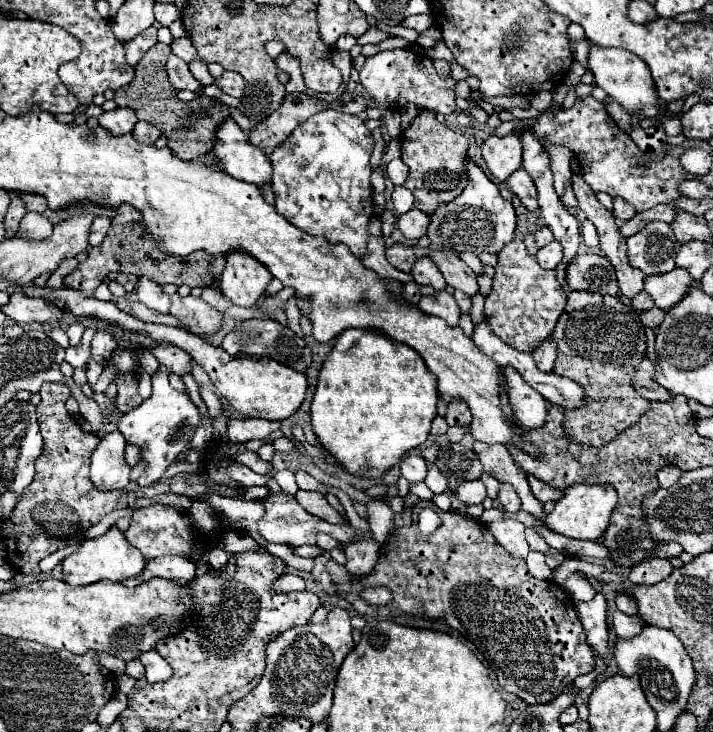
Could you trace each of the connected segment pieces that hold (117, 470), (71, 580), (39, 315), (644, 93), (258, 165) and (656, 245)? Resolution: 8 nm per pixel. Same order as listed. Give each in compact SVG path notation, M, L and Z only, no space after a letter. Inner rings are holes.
M120 430L110 432L106 438L102 438L100 446L96 446L92 454L92 482L100 486L102 490L122 490L130 482L130 466L124 458L126 448L124 434Z
M112 526L106 534L98 536L96 540L84 542L78 548L78 552L66 556L64 562L62 562L62 568L64 568L64 582L68 582L72 586L86 586L86 584L92 584L96 580L122 582L124 578L142 574L142 570L144 570L144 556L140 554L140 550L136 550L124 538L124 534L116 526ZM92 544L94 544L94 548L92 548Z
M10 290L10 302L2 306L4 314L18 324L62 324L66 312L58 306L44 302L42 298L28 298L20 290Z
M594 46L588 56L588 66L590 72L596 78L596 84L614 100L618 102L630 116L638 116L640 120L658 116L664 108L664 102L658 98L656 86L652 82L652 74L648 66L636 58L632 52L622 50L622 48L600 48Z
M237 124L220 126L216 132L214 154L224 164L224 172L230 176L252 182L260 190L272 178L272 164L262 150L252 148L248 136Z
M658 220L648 222L638 234L628 238L628 260L646 276L672 270L678 250L680 244L670 224Z

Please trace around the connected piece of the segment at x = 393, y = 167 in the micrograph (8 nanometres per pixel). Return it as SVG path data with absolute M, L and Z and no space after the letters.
M394 158L386 166L386 174L388 174L388 178L390 178L390 182L394 186L402 186L404 180L406 180L406 176L408 176L408 166L400 158Z

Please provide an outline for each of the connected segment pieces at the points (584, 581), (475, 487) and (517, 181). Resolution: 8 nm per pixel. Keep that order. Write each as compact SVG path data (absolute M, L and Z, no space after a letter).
M576 574L568 576L564 588L570 590L570 596L572 596L574 600L586 600L586 602L590 602L590 600L594 598L594 594L596 594L594 588L590 586L588 578L578 578Z
M480 480L460 482L454 492L456 492L456 496L458 496L466 506L470 506L470 504L482 504L484 498L486 498L486 488L484 488L484 484L482 484Z
M518 170L516 174L512 174L512 178L506 180L508 188L520 198L520 202L530 210L538 210L538 198L536 198L536 186L530 178L530 174L526 170Z

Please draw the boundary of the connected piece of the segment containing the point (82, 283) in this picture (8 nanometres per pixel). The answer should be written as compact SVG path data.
M120 204L114 210L112 216L112 226L108 230L108 236L104 238L104 242L96 248L90 248L88 258L84 262L78 264L78 268L74 272L70 272L64 278L66 286L72 286L88 296L94 294L94 290L100 286L100 282L110 274L110 272L124 272L124 274L134 274L134 276L146 276L158 284L188 284L188 286L212 286L214 282L218 282L224 266L226 266L226 256L210 256L204 250L196 250L188 256L170 256L166 252L162 252L158 248L158 240L146 232L144 228L144 216L140 214L140 210L136 210L130 204Z

